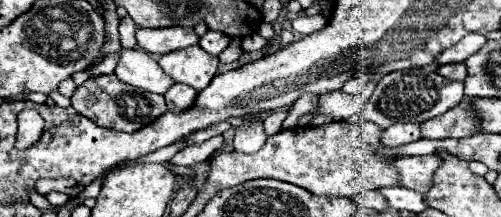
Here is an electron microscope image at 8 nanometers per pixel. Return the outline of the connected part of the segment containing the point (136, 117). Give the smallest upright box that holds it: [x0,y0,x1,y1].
[72,74,168,132]

